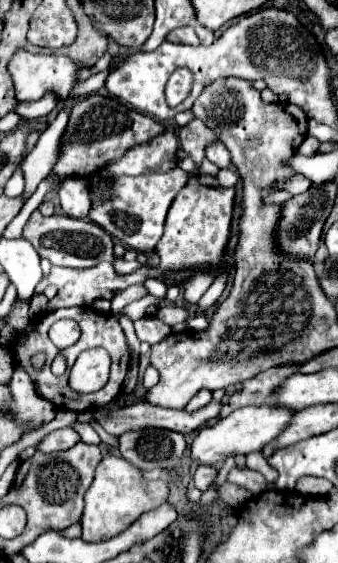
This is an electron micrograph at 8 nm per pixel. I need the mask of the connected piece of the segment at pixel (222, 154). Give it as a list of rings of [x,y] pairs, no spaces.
[[[214,141],[214,143],[210,143],[210,145],[206,147],[206,157],[208,157],[216,167],[220,167],[220,169],[228,169],[228,167],[232,165],[230,155],[228,155],[228,149],[226,149],[224,143],[220,143],[220,141]]]

